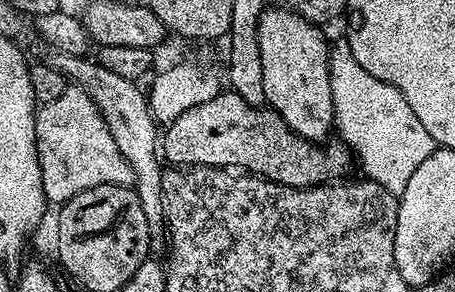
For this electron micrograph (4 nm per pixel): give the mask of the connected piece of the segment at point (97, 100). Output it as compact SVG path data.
M51 52L49 56L49 64L63 73L77 88L86 92L88 99L92 99L92 103L100 111L107 131L120 149L120 155L124 155L124 159L134 172L132 188L138 194L140 203L144 207L144 215L148 218L151 242L158 243L161 237L163 240L168 230L166 207L162 199L164 165L160 160L160 129L154 120L154 112L150 110L147 94L141 89L143 86L139 82L123 79L113 71L108 71L89 56L77 57L55 52Z

